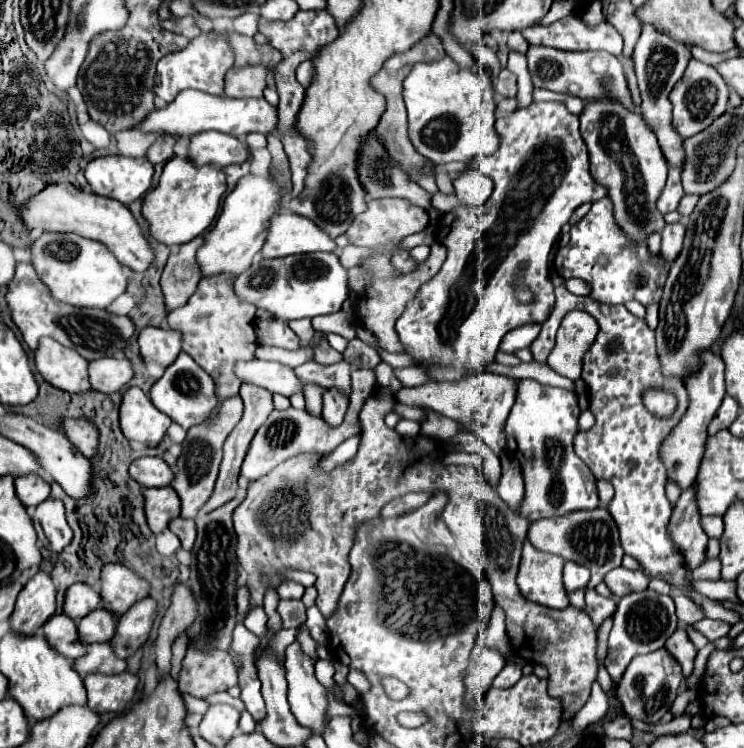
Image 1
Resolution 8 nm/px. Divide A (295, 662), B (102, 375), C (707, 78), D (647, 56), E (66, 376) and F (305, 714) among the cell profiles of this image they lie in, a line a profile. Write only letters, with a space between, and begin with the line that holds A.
A F
B
C
D
E

